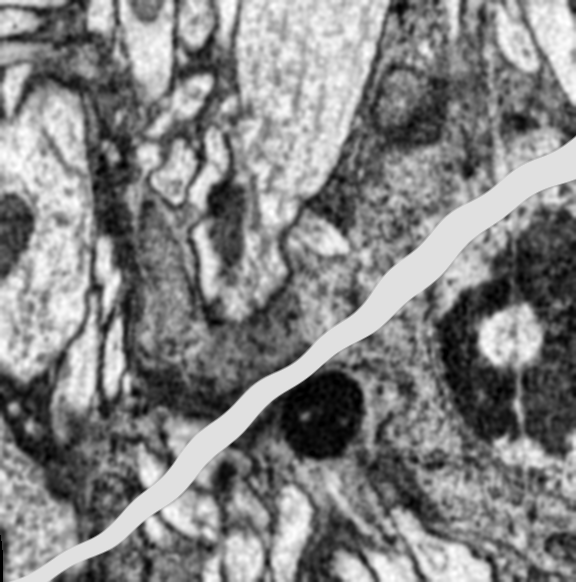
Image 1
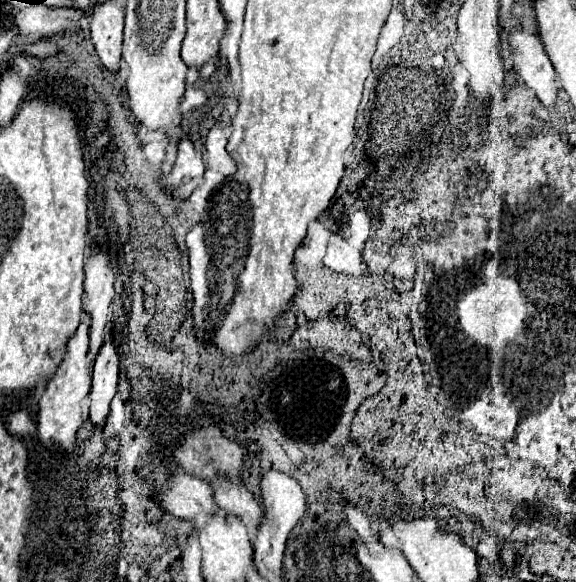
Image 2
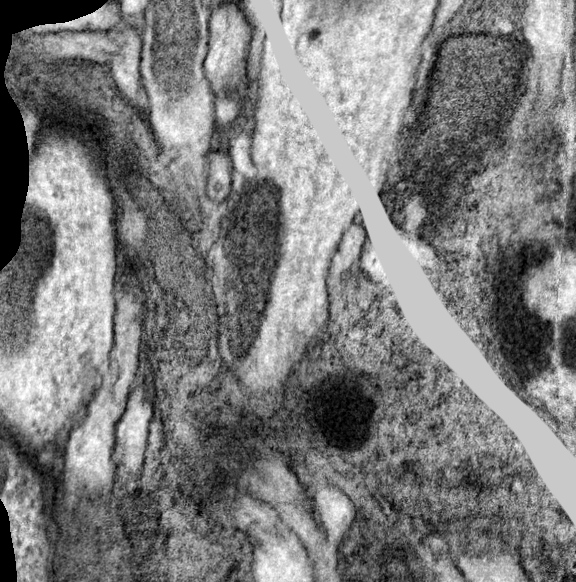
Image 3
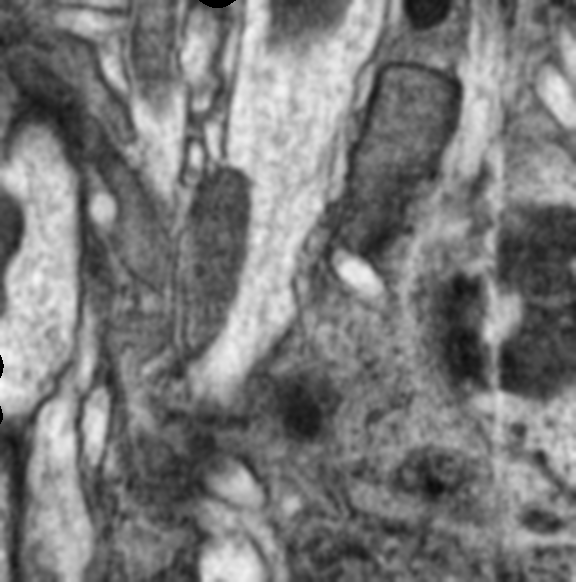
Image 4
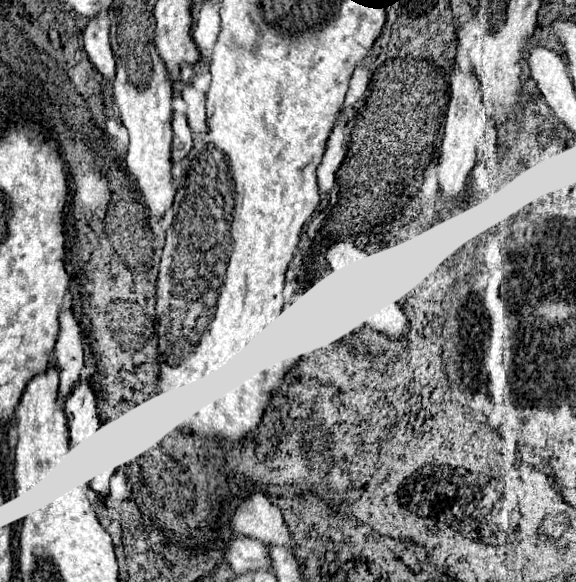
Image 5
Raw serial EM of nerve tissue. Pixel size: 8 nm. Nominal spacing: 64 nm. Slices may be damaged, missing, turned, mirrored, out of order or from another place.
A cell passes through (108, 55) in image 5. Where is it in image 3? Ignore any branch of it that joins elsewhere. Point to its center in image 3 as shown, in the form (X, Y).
(125, 63)

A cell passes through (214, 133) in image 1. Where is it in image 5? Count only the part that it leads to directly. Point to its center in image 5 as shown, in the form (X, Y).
(196, 102)

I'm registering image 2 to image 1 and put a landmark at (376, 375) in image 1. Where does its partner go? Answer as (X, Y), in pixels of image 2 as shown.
(359, 355)

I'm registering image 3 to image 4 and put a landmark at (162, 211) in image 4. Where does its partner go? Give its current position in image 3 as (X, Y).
(188, 227)

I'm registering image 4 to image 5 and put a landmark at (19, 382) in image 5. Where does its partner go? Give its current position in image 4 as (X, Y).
(32, 404)

